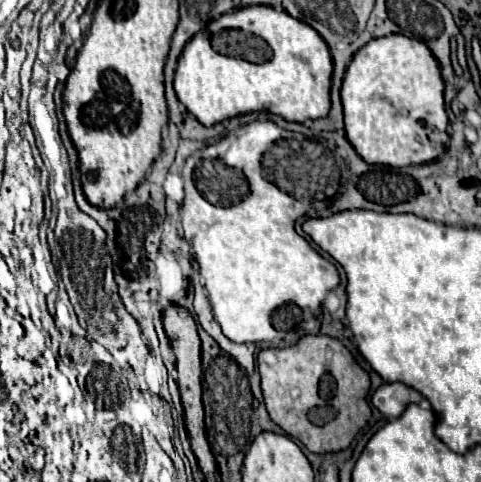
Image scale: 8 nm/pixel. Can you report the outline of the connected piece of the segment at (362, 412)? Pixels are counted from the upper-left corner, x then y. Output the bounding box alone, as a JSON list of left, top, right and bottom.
[259,336,371,454]

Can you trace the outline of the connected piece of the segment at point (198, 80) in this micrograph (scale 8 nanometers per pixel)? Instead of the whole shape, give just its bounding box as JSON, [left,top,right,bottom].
[173,6,333,126]

